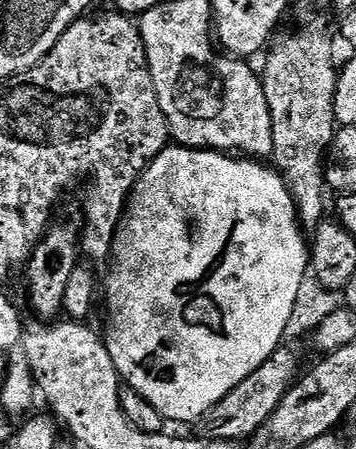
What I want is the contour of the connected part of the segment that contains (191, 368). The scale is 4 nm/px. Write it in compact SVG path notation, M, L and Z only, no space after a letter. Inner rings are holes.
M169 145L141 173L128 197L128 206L120 216L110 256L112 272L108 275L108 332L103 332L102 338L121 380L145 398L169 424L203 420L208 411L214 409L226 393L230 393L230 389L242 385L242 381L246 381L246 377L250 377L250 373L262 366L285 342L286 325L290 321L298 289L310 271L310 243L307 238L304 240L305 232L296 213L296 203L283 175L264 165L251 157L237 157L232 153Z

